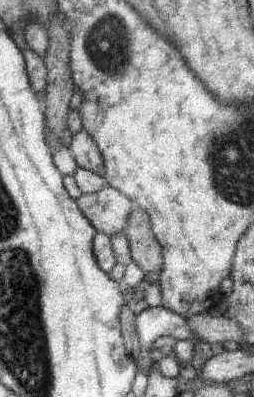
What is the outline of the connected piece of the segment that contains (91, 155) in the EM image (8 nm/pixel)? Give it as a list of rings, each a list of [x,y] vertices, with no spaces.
[[[86,129],[73,136],[69,150],[78,167],[98,173],[103,177],[107,175],[104,157],[96,141]]]

